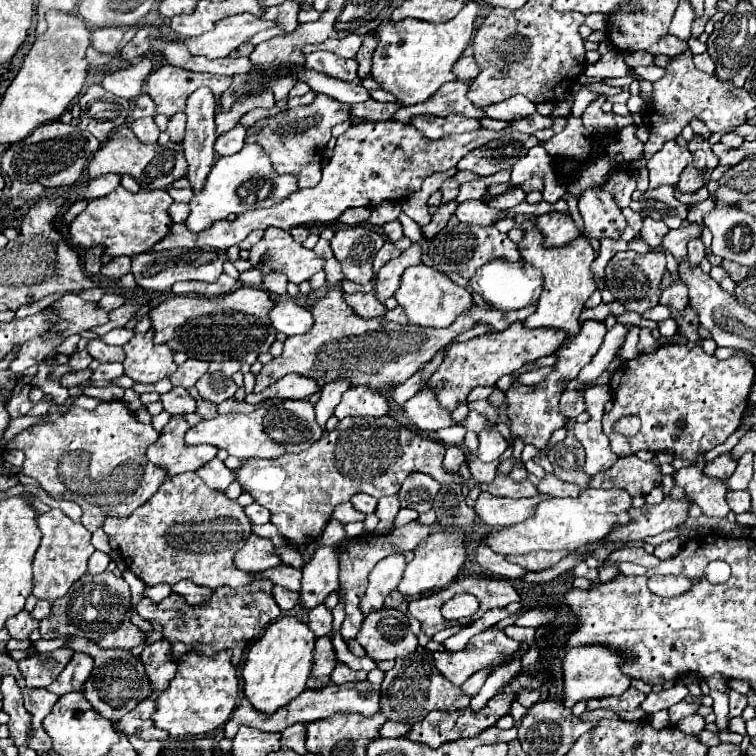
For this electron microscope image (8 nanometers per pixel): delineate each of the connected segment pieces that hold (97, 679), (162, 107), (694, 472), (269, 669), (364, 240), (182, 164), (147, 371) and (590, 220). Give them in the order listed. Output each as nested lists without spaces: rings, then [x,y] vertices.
[[[78,636],[70,638],[66,646],[76,652],[86,652],[94,658],[94,670],[84,684],[84,698],[88,698],[92,708],[98,710],[98,714],[102,714],[104,718],[108,718],[108,720],[122,718],[138,702],[148,698],[150,686],[148,686],[148,676],[144,672],[144,664],[142,664],[140,656],[132,656],[128,650],[118,650],[118,648],[104,650],[94,640],[78,638]]]
[[[170,64],[160,66],[148,76],[146,82],[146,92],[152,96],[152,100],[158,106],[158,114],[172,116],[180,110],[186,108],[186,98],[192,94],[192,90],[200,86],[210,86],[216,100],[220,94],[232,84],[228,76],[208,76],[208,74],[198,74],[198,72],[188,72],[184,68],[176,68]]]
[[[703,453],[698,455],[697,463],[696,466],[686,466],[676,470],[672,474],[674,484],[686,492],[686,498],[692,504],[698,504],[702,508],[704,516],[726,518],[726,514],[730,512],[730,506],[726,504],[726,492],[728,492],[726,484],[702,474],[705,467]]]
[[[280,616],[266,628],[262,638],[258,638],[248,650],[242,670],[244,694],[256,710],[272,714],[278,706],[288,704],[306,688],[306,680],[314,668],[314,644],[316,634],[306,622],[294,616]]]
[[[366,226],[342,228],[330,240],[332,252],[342,264],[348,280],[366,284],[372,280],[372,258],[384,244],[384,238]]]
[[[128,126],[116,130],[116,134],[112,134],[112,138],[92,156],[90,164],[88,164],[88,174],[90,178],[98,178],[102,174],[130,174],[134,176],[142,190],[164,190],[168,188],[174,180],[182,178],[188,172],[188,162],[184,158],[184,148],[182,144],[168,144],[168,146],[160,146],[160,144],[140,144],[138,138],[132,134],[132,130]]]
[[[152,332],[136,334],[130,342],[124,344],[124,374],[130,376],[134,382],[154,384],[162,378],[168,378],[176,364],[172,360],[174,352],[168,346],[156,346],[152,342]]]
[[[602,188],[586,190],[578,200],[578,208],[584,218],[584,234],[588,238],[620,238],[626,228],[622,210],[614,204],[612,194]]]

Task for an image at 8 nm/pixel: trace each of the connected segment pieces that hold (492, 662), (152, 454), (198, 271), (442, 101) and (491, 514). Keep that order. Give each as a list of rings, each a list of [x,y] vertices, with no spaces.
[[[490,626],[476,634],[468,646],[460,652],[440,650],[434,652],[436,668],[454,684],[460,686],[470,674],[484,666],[500,666],[502,656],[510,656],[520,648],[520,644],[504,634],[504,630]]]
[[[172,416],[172,420],[160,432],[160,438],[148,446],[146,458],[160,466],[168,476],[176,476],[188,470],[198,470],[212,458],[216,458],[214,446],[186,446],[184,434],[188,430],[188,422],[182,416]]]
[[[172,248],[162,252],[144,252],[132,258],[132,274],[136,276],[136,284],[146,292],[168,292],[174,282],[178,280],[202,280],[202,282],[216,282],[224,264],[224,250],[216,248]]]
[[[446,82],[436,90],[434,96],[428,100],[414,104],[414,106],[402,106],[396,114],[394,120],[402,124],[410,124],[410,120],[418,114],[430,114],[430,116],[448,116],[448,114],[464,114],[468,118],[480,118],[484,112],[466,98],[468,84],[466,82]]]
[[[480,492],[478,500],[476,500],[476,514],[478,518],[494,528],[504,528],[504,526],[512,526],[522,522],[524,518],[532,516],[532,510],[536,508],[536,504],[544,498],[550,496],[536,496],[536,498],[522,498],[522,500],[514,500],[514,498],[502,498],[502,496],[494,496],[490,492]]]

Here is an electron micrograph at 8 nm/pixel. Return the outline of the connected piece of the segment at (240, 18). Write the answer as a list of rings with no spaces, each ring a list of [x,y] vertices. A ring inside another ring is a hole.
[[[234,14],[216,22],[214,30],[204,32],[196,38],[186,38],[184,42],[188,44],[190,54],[206,56],[214,60],[228,56],[232,50],[236,50],[242,42],[252,38],[256,32],[272,26],[276,26],[276,22],[266,22],[254,14]]]

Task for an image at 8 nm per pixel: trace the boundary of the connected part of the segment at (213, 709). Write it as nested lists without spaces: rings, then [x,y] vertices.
[[[188,654],[188,658],[180,660],[170,688],[156,700],[158,708],[152,714],[152,722],[170,736],[200,736],[224,726],[238,700],[238,676],[230,658],[230,654],[216,658]]]

